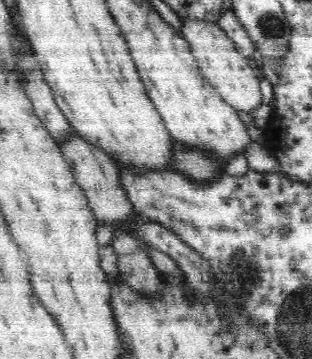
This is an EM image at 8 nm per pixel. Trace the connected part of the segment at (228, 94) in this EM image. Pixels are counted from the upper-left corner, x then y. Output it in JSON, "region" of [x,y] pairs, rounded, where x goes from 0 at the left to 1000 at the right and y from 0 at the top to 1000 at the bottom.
{"region":[[[596,47],[580,58],[580,95],[609,125],[647,217],[676,234],[740,298],[760,312],[804,315],[843,290],[827,192],[801,187],[792,159],[769,148],[753,117],[734,109],[699,64]]]}

